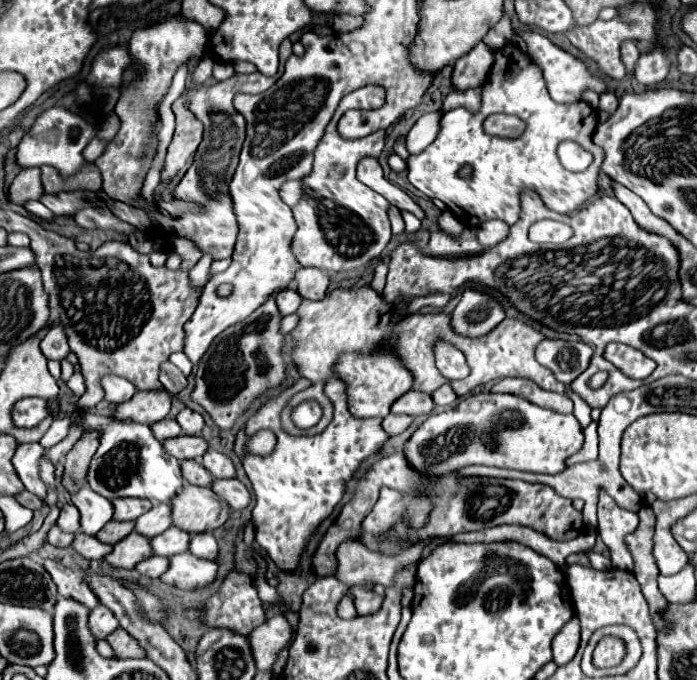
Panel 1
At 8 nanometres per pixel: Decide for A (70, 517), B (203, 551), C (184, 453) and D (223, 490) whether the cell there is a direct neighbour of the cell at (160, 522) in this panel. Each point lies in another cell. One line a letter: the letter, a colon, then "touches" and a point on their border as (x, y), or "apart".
A: apart
B: apart
C: apart
D: apart

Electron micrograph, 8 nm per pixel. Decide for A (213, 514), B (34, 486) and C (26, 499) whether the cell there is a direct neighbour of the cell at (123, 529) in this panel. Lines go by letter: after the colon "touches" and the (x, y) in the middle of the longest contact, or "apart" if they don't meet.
A: apart
B: apart
C: apart

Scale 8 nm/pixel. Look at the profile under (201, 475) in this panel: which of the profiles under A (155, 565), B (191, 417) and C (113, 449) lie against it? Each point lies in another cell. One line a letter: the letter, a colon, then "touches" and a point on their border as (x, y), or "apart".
A: apart
B: apart
C: touches (182, 473)

